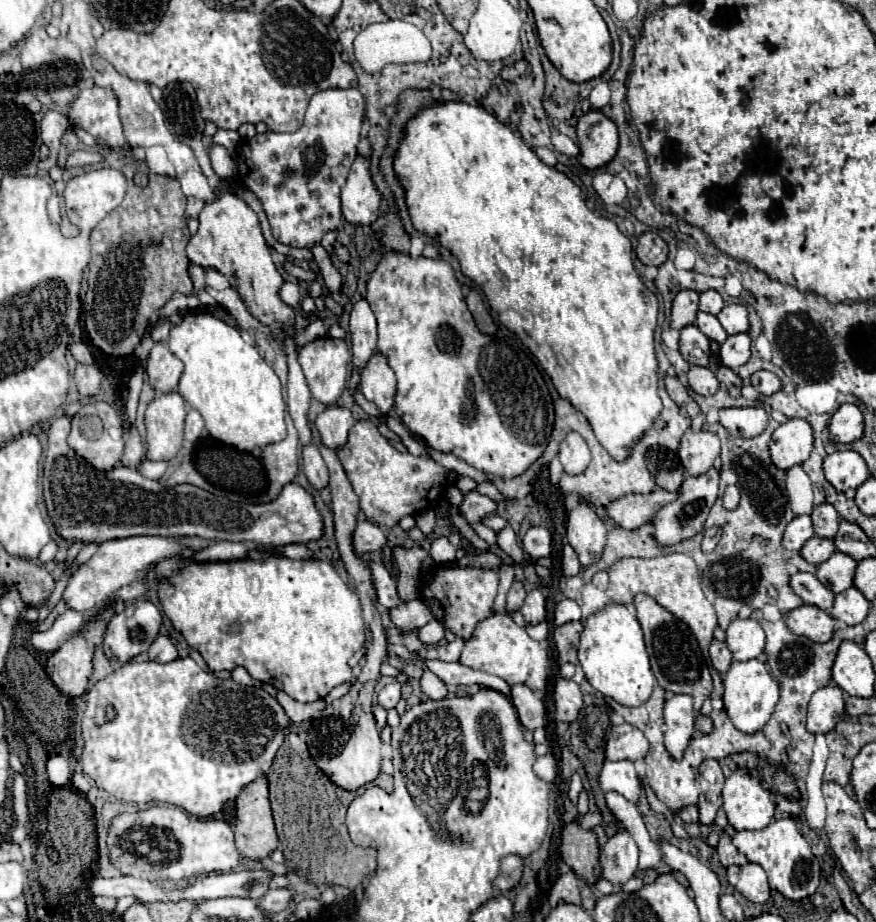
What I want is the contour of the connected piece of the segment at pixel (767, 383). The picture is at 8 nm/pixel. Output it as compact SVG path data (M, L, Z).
M758 370L752 374L750 378L750 384L764 396L772 396L774 392L778 392L782 388L780 384L780 378L768 370Z

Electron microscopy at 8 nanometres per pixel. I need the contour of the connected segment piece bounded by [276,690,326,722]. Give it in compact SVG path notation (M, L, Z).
M282 690L276 694L276 700L282 704L282 708L286 710L288 718L290 718L292 722L302 722L302 720L314 716L314 712L318 712L318 710L322 710L322 708L326 706L322 700L316 700L316 702L310 702L310 704L302 704L302 702L290 698L290 696L288 696L286 692L282 692Z

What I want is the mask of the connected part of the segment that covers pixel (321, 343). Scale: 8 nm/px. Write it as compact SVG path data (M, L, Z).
M320 338L298 352L300 366L308 380L312 396L330 406L346 390L352 352L344 340Z

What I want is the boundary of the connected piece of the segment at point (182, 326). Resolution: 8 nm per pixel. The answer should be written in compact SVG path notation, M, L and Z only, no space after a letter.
M206 286L206 292L223 309L228 310L229 314L234 316L236 326L234 328L228 326L220 318L212 316L209 309L206 311L204 307L201 307L196 310L188 310L188 312L198 312L198 314L188 314L182 318L180 324L174 324L170 328L168 348L176 358L180 358L184 362L184 372L180 376L178 394L190 404L190 408L194 408L202 414L202 418L206 422L206 430L216 440L236 446L238 450L250 452L250 450L262 448L270 442L284 440L286 431L288 434L286 420L291 419L287 403L284 404L287 397L288 374L286 374L286 386L280 386L282 382L280 382L280 378L278 380L278 374L274 374L278 370L278 364L286 364L286 368L288 368L284 350L274 340L270 329L268 331L266 326L262 326L246 310L244 302L240 300L240 296L234 288L214 290L214 288Z

